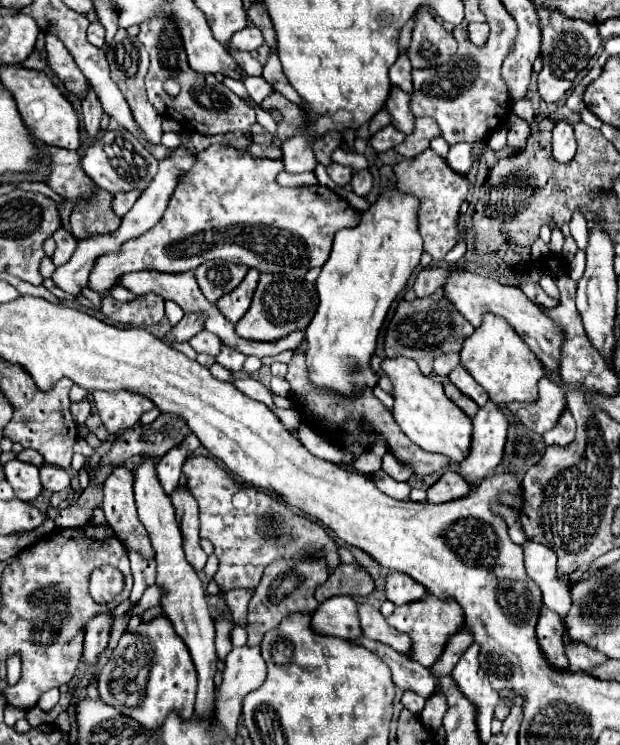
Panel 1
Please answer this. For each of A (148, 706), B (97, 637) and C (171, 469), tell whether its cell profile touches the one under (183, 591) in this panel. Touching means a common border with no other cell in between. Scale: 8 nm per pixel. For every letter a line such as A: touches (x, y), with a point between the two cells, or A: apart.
A: touches (189, 654)
B: apart
C: touches (159, 481)

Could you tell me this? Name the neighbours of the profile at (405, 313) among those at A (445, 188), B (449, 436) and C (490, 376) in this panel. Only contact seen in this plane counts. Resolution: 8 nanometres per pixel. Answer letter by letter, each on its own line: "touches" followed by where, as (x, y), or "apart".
A: apart
B: touches (412, 361)
C: touches (465, 339)

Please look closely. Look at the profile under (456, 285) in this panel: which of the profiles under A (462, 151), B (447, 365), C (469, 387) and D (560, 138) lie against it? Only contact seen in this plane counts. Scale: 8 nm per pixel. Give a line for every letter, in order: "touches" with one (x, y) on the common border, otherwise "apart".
A: apart
B: apart
C: apart
D: apart

